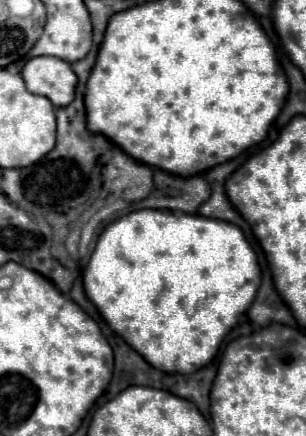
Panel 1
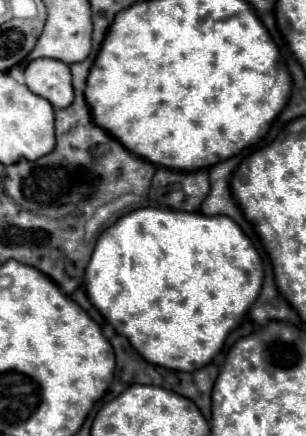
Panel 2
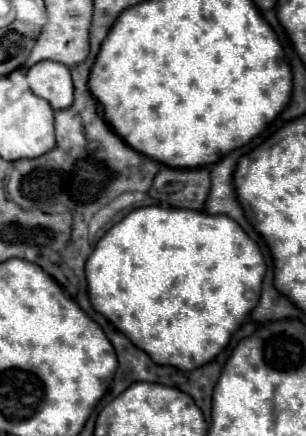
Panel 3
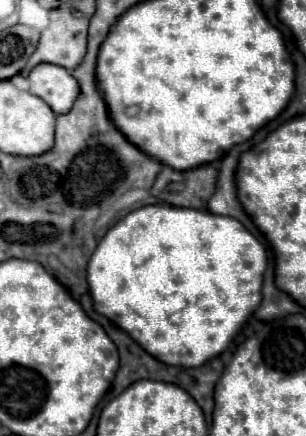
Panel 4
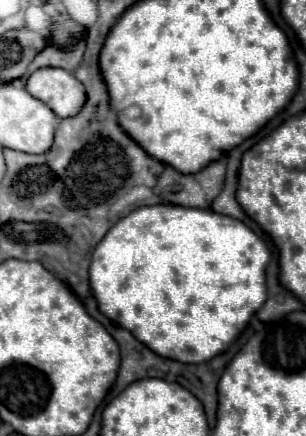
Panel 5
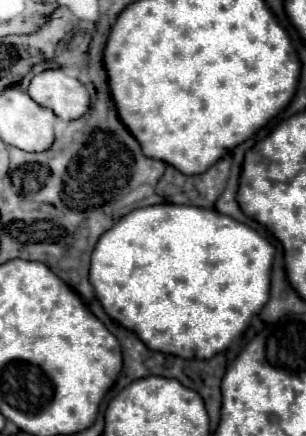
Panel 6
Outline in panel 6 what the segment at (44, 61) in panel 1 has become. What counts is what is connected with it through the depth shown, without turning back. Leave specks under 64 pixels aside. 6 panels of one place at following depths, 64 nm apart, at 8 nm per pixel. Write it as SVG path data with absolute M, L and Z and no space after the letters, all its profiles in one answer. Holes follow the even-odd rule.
M64 68L36 74L30 82L28 94L36 104L50 108L62 120L78 120L90 108L86 86Z

